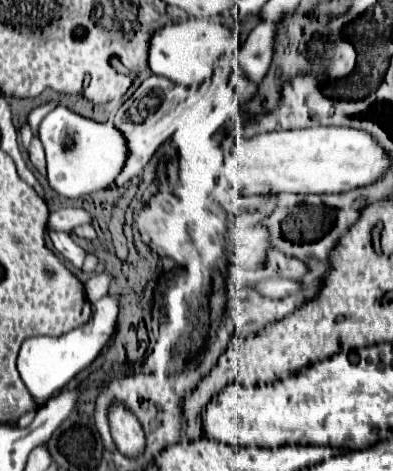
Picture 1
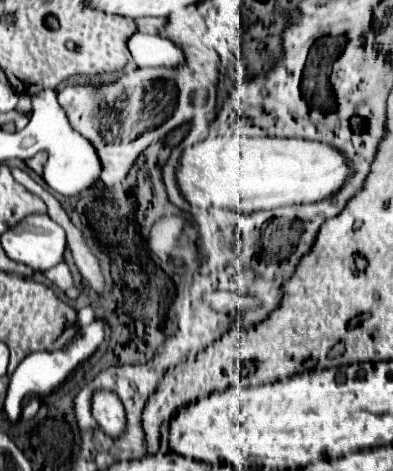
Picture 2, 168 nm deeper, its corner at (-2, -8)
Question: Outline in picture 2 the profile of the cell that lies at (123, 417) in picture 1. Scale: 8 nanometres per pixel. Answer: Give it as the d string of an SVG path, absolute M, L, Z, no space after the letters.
M95 390L91 396L91 414L107 436L119 436L123 432L123 404L119 404L113 392Z

